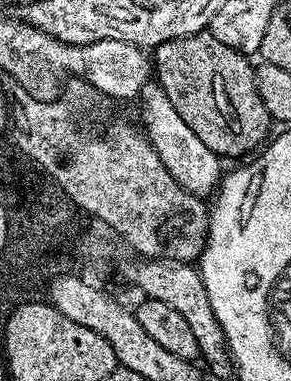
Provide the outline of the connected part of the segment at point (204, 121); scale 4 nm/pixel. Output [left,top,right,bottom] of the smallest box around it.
[152,31,272,159]

